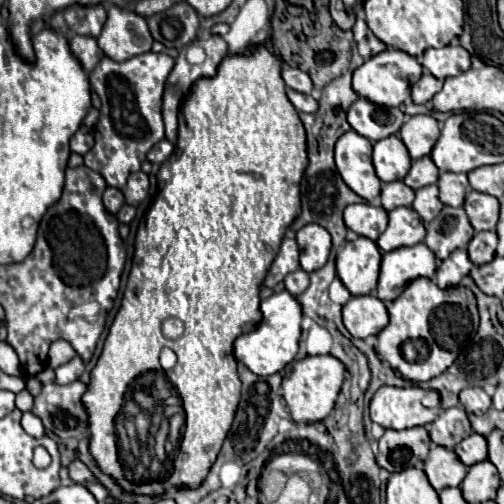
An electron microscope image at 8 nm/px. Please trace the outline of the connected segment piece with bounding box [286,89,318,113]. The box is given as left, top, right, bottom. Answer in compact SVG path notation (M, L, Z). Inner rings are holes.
M286 89L286 95L288 95L290 103L296 107L296 111L312 113L318 107L318 103L310 95L304 95L304 93L298 93L298 91L292 91L292 89Z

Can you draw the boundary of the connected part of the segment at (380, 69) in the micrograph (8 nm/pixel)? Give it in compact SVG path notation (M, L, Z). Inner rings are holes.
M386 49L378 55L370 57L362 67L358 67L354 71L352 87L360 97L364 97L376 105L400 107L404 103L404 99L410 97L410 87L420 79L420 75L422 75L422 65L412 55L408 55L400 49Z

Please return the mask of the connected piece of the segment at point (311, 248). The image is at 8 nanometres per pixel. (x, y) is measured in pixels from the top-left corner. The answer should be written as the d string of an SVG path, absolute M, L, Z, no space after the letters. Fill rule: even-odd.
M310 223L296 233L296 243L300 247L300 267L306 273L318 271L326 265L330 255L330 235L324 227Z

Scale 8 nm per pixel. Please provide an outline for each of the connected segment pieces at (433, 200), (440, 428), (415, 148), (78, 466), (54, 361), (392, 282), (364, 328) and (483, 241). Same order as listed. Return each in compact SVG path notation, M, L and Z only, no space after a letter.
M428 185L428 187L418 189L412 207L422 217L422 221L432 221L444 207L440 203L440 199L438 199L438 187L436 185Z
M452 407L452 409L442 411L436 421L426 425L426 431L428 431L432 443L442 445L446 449L454 449L456 443L460 443L462 439L472 435L468 415L460 407Z
M414 115L400 129L400 139L404 141L412 159L430 155L438 135L438 121L432 115Z
M74 459L74 461L68 465L68 473L70 473L70 479L76 481L76 483L82 483L82 481L94 481L92 473L88 471L88 467L86 467L80 459Z
M58 339L56 343L52 343L52 345L50 345L50 353L48 353L48 365L50 365L52 369L56 369L58 365L62 365L62 363L70 361L74 355L76 355L74 347L72 347L72 345L68 345L64 339Z
M424 243L416 247L400 247L400 251L388 251L382 255L380 279L376 295L382 301L394 301L410 281L426 277L436 279L436 257Z
M358 295L342 307L342 321L352 337L366 339L388 325L388 311L376 295Z
M481 231L472 237L468 245L468 255L470 261L480 267L488 261L492 261L498 244L496 231Z

